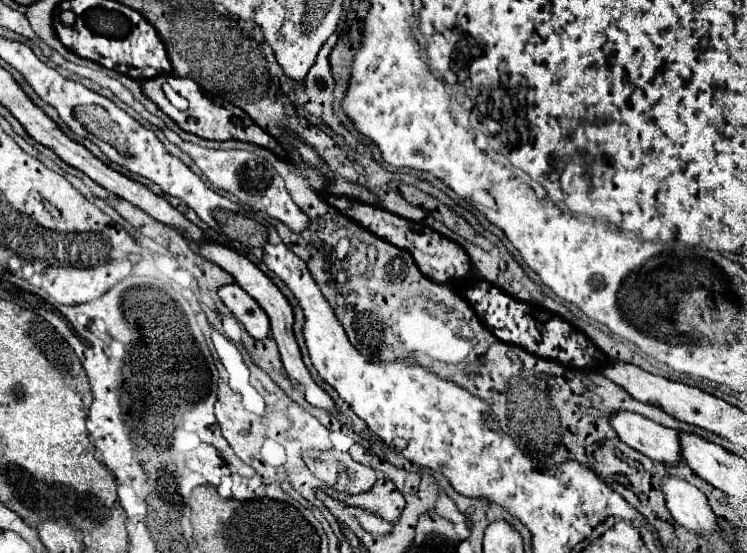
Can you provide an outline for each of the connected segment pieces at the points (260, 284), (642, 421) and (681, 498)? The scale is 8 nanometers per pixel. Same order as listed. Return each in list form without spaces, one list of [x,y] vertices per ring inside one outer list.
[[[208,241],[208,247],[192,247],[192,249],[198,251],[200,255],[204,255],[206,259],[210,259],[212,263],[216,263],[218,267],[222,267],[224,271],[228,271],[228,273],[236,279],[236,283],[238,283],[250,297],[254,297],[254,299],[258,301],[258,305],[266,311],[266,315],[268,315],[268,319],[270,319],[272,337],[276,339],[278,351],[280,351],[280,355],[282,355],[282,363],[284,363],[286,375],[288,375],[290,379],[298,381],[298,383],[306,389],[306,401],[312,403],[314,407],[320,407],[320,409],[328,411],[328,413],[338,413],[338,407],[336,407],[336,403],[332,401],[332,397],[330,397],[320,385],[314,383],[314,379],[310,377],[310,371],[306,369],[306,365],[304,365],[304,361],[302,361],[302,353],[300,353],[300,347],[298,347],[296,337],[294,337],[294,331],[292,331],[292,325],[294,325],[292,305],[290,305],[288,299],[282,295],[282,291],[272,283],[272,279],[266,277],[248,257],[242,257],[242,255],[238,255],[236,251],[232,251],[232,249],[228,249],[228,247],[222,247],[222,245],[218,245],[218,243],[214,243],[214,241]]]
[[[616,411],[612,417],[610,417],[610,423],[612,423],[612,429],[616,431],[616,435],[620,437],[622,443],[626,443],[628,447],[644,453],[646,457],[650,457],[652,461],[658,461],[658,463],[680,463],[680,441],[676,439],[676,429],[668,429],[664,425],[658,425],[638,413],[632,413],[632,411]]]
[[[664,475],[662,493],[666,497],[668,511],[682,527],[694,533],[720,531],[706,497],[692,483],[674,475]]]

